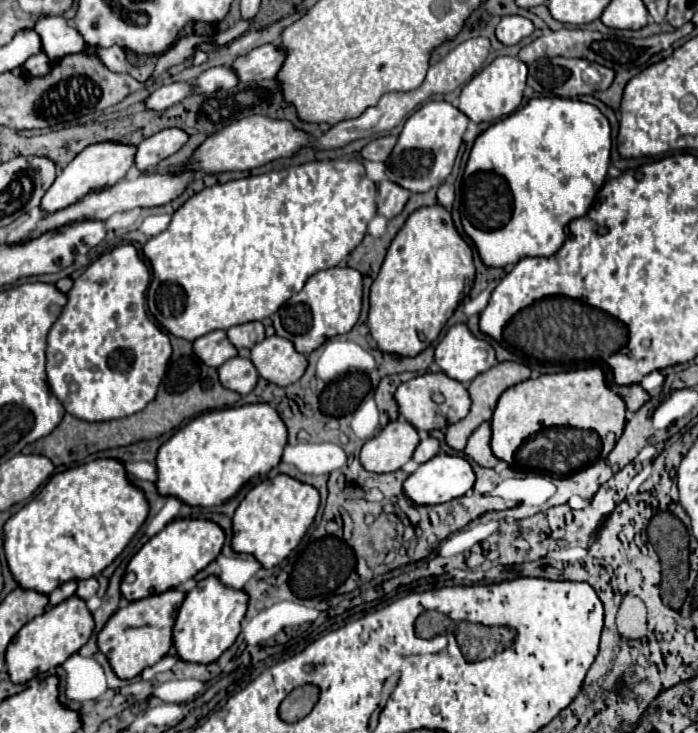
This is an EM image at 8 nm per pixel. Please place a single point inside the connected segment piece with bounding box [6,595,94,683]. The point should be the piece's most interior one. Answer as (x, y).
(47, 641)

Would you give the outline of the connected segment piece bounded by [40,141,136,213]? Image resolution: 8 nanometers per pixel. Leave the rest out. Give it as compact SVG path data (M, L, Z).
M102 141L102 143L88 145L84 151L80 151L58 173L56 181L52 183L52 187L48 189L48 193L42 197L42 205L40 207L46 213L54 213L54 211L60 211L60 209L76 203L82 195L86 195L90 191L112 187L114 183L118 183L120 179L124 179L126 173L132 169L134 155L136 155L136 147L134 145L124 145L124 143L118 143L118 141Z

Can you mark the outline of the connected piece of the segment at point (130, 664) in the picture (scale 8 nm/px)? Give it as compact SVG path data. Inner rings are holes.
M168 589L164 593L156 593L146 599L130 601L110 617L110 621L98 635L98 647L110 659L110 665L120 679L138 677L146 667L152 667L170 651L172 627L182 601L184 601L182 591Z

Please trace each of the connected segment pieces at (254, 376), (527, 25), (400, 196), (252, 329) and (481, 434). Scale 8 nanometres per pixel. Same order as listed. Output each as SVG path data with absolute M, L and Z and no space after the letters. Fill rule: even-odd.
M232 357L226 363L222 363L218 367L218 377L226 389L236 391L240 395L248 395L258 381L258 373L252 361L242 357Z
M508 15L502 17L502 21L496 27L496 37L504 45L516 45L524 37L528 37L534 31L534 25L530 19L520 15Z
M382 181L378 187L378 213L386 219L396 217L404 209L408 197L410 193L406 189L398 187L396 183Z
M252 321L252 323L242 323L242 325L234 325L228 331L228 339L236 349L248 347L252 349L256 343L260 343L264 339L264 325L260 321Z
M482 423L468 439L468 445L464 449L464 453L474 459L478 465L482 467L496 467L498 465L498 457L492 453L492 447L490 447L490 439L492 439L492 427L490 423Z

